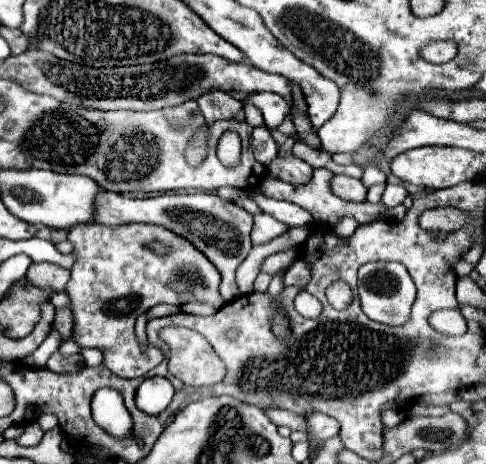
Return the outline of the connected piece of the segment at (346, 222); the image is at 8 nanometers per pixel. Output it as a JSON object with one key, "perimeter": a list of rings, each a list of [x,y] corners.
{"perimeter":[[[345,217],[338,222],[338,224],[335,227],[335,232],[339,236],[348,237],[351,234],[353,234],[356,228],[357,222],[355,221],[355,219],[352,217]]]}

